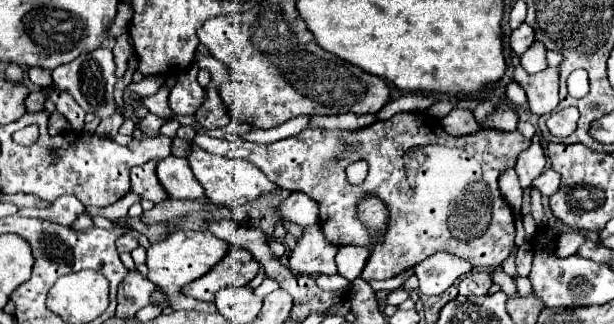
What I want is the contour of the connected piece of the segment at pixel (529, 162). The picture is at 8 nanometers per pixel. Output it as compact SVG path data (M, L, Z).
M531 144L525 152L521 152L521 156L517 158L515 164L515 172L519 176L519 184L521 188L529 188L531 182L543 172L545 168L545 152L541 148L541 144Z

